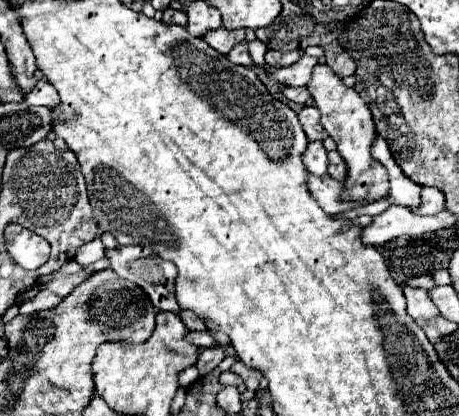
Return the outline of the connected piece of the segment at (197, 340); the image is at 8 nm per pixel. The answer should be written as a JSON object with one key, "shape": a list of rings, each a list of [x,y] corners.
{"shape":[[[205,330],[205,332],[189,332],[189,334],[185,336],[185,340],[191,342],[191,344],[195,344],[197,348],[211,348],[211,346],[217,344],[209,330]]]}

